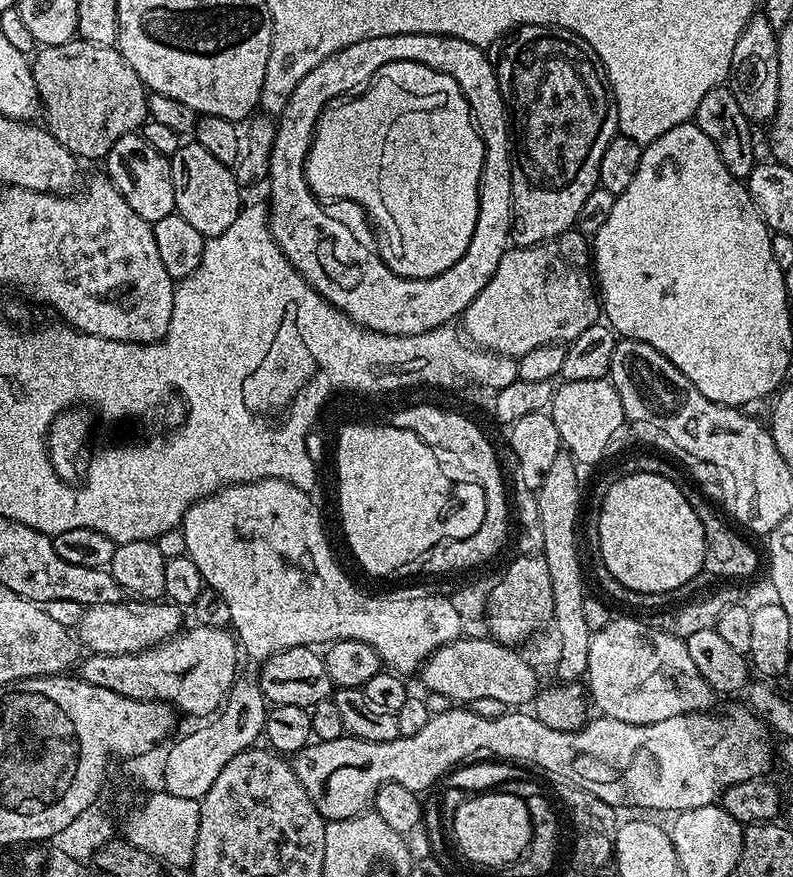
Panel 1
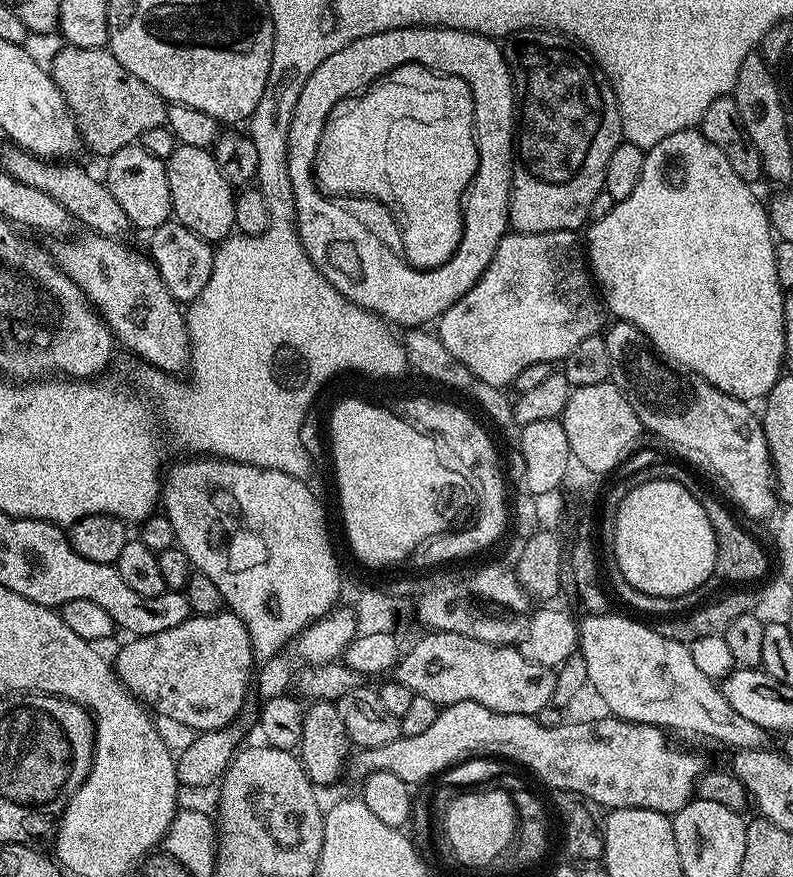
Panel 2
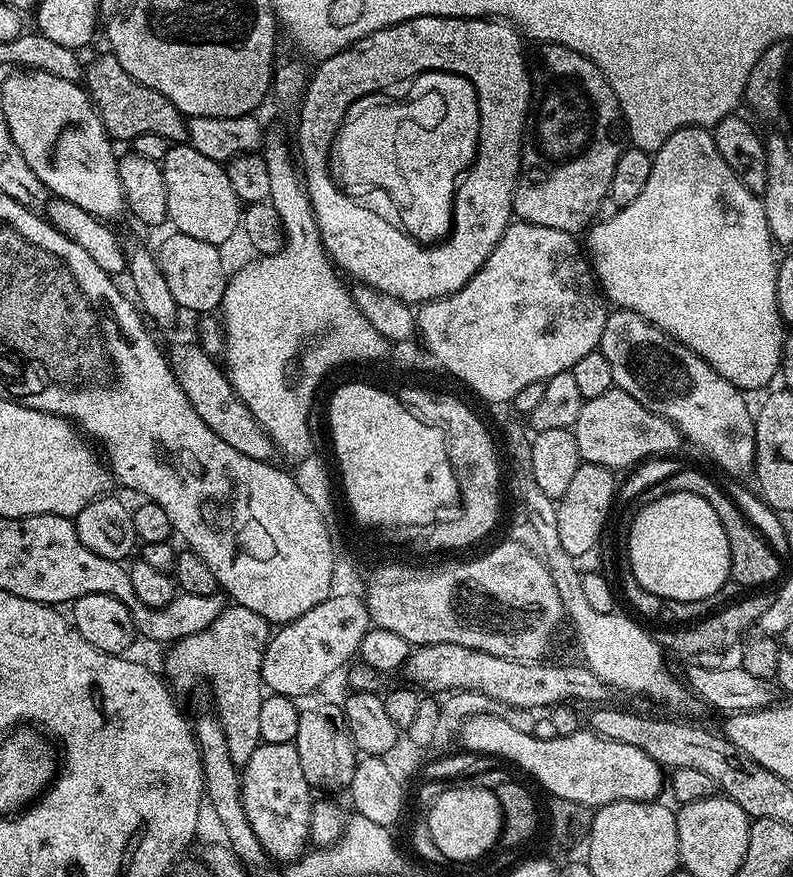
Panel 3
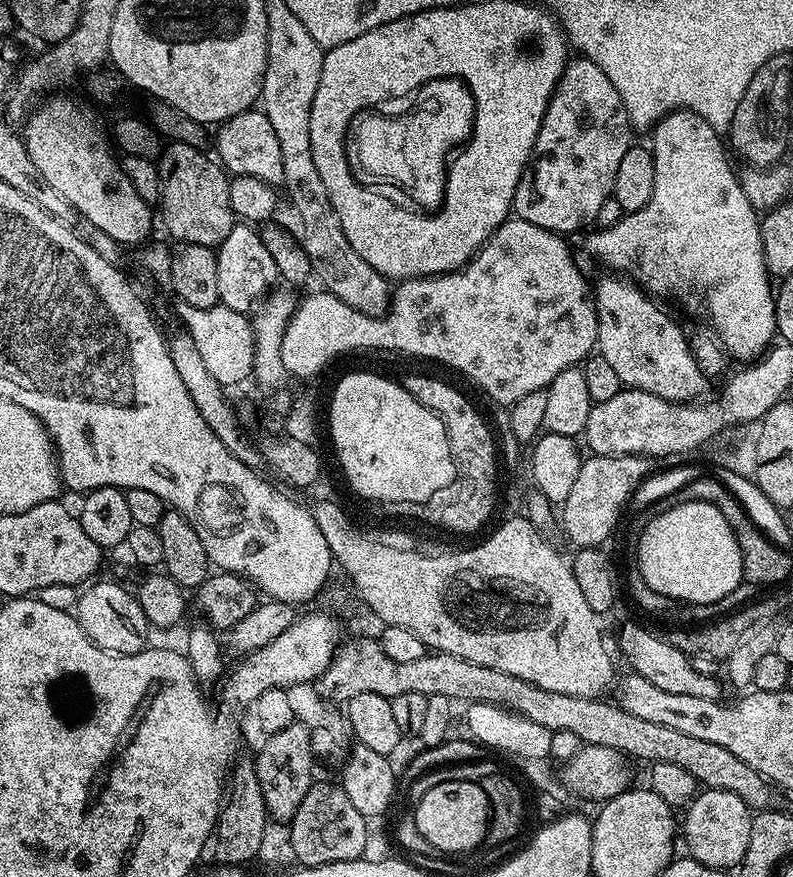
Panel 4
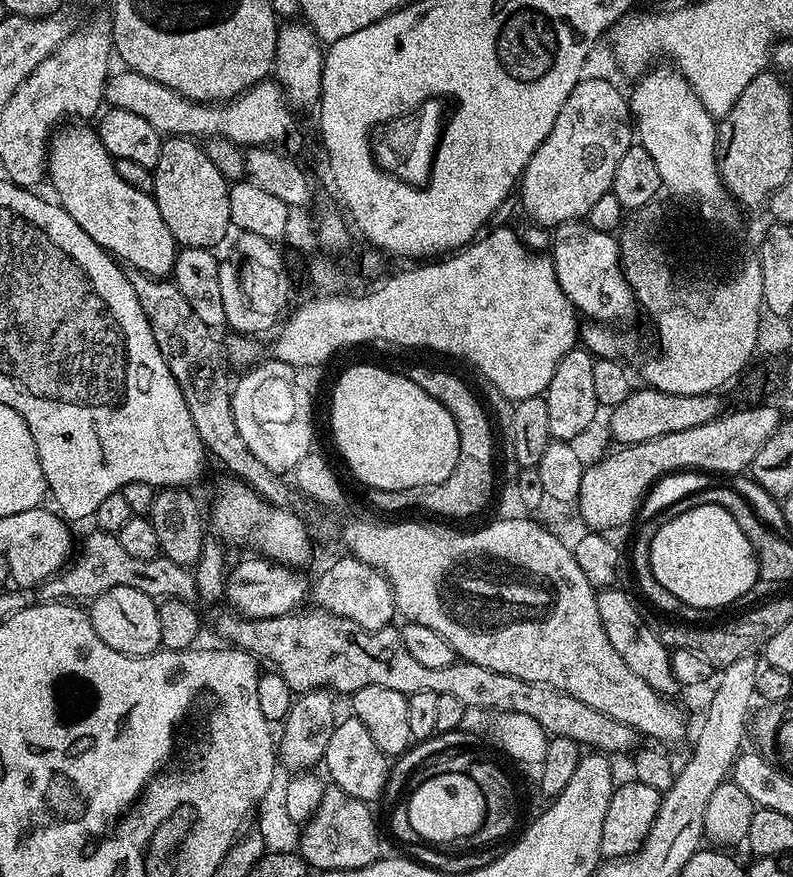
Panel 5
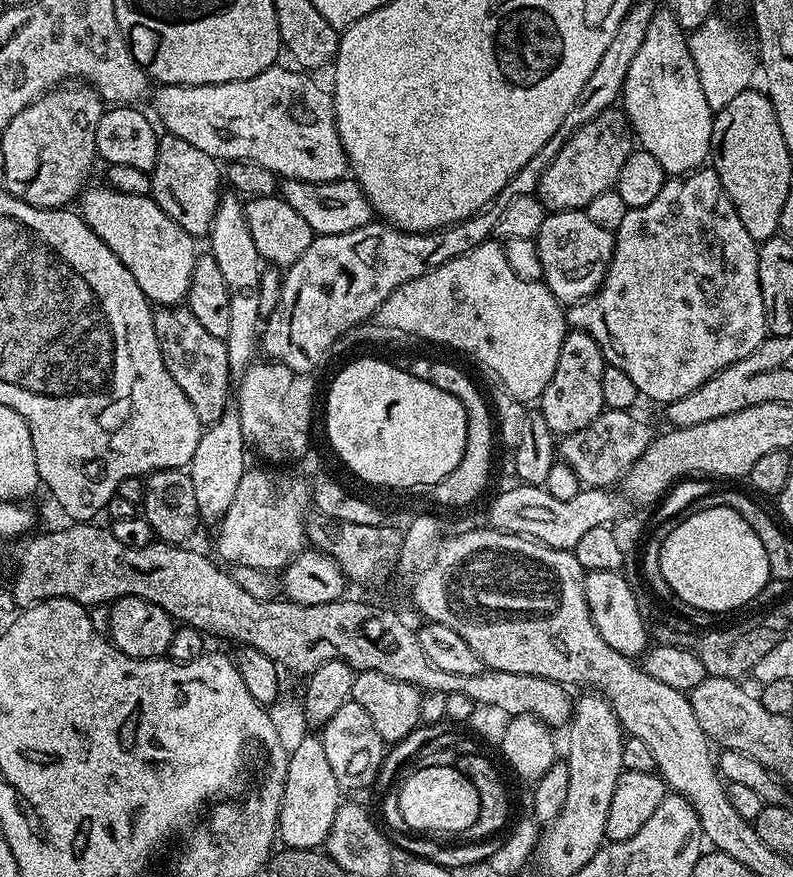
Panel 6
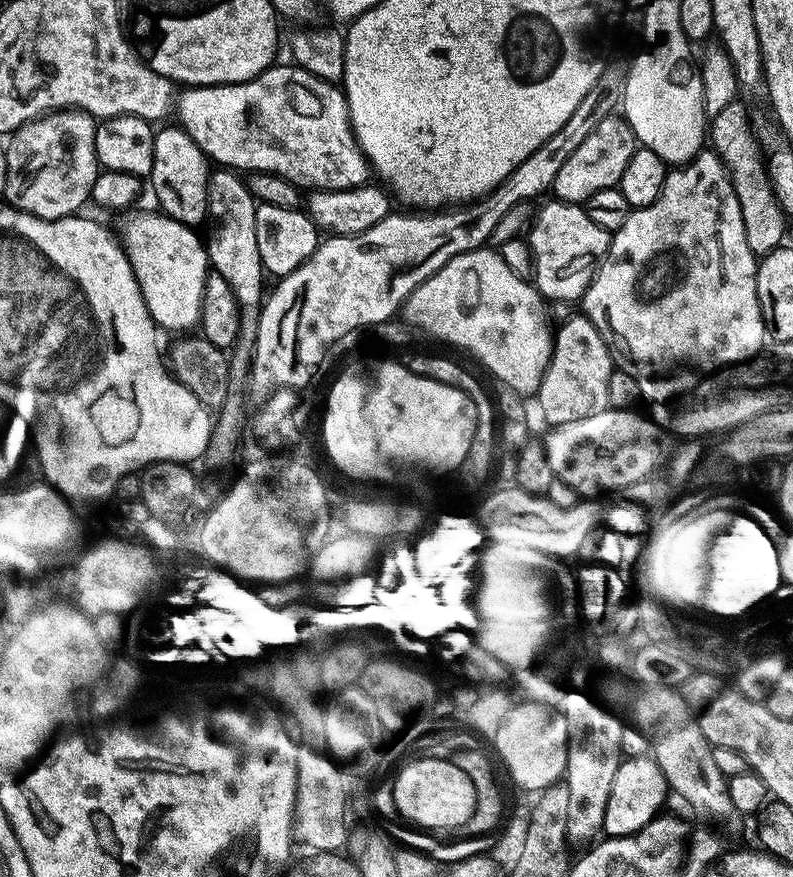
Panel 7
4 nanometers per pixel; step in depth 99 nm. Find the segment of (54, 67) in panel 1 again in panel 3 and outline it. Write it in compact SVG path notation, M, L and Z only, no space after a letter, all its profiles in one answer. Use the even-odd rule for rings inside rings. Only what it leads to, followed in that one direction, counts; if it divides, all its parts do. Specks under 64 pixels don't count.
M105 54L92 65L87 65L86 91L113 141L131 142L138 138L138 134L158 134L172 144L183 144L188 139L188 122L184 113L176 109L170 98L126 74L114 55Z

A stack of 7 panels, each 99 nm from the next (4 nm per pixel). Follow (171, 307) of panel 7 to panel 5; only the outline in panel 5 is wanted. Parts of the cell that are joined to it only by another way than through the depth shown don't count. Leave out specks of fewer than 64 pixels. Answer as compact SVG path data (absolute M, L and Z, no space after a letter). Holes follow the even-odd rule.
M75 125L75 130L66 130L63 134L57 133L49 145L49 156L46 165L46 176L56 187L55 199L60 207L66 209L70 218L98 242L106 251L112 253L117 261L123 262L127 267L136 267L140 271L155 277L167 277L176 262L178 245L174 234L170 234L166 222L162 222L162 214L158 214L155 199L142 190L134 190L130 182L125 182L122 174L118 174L116 161L102 146L100 135L95 127Z

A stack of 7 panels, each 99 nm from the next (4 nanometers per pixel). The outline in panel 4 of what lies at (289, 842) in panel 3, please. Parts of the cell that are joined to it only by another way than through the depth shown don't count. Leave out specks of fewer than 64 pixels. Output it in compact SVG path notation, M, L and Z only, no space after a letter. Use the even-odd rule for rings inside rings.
M293 722L286 730L278 730L263 741L260 753L255 753L258 782L262 782L262 798L266 798L271 819L276 822L291 821L299 804L314 783L311 731L301 722Z

